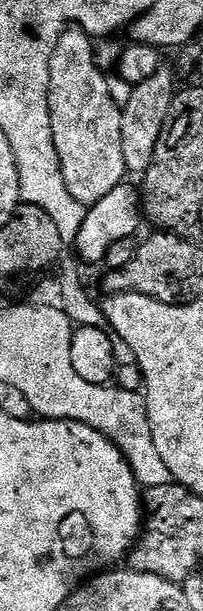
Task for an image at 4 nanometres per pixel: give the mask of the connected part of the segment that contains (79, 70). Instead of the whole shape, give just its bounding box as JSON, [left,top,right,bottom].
[49,26,127,208]

